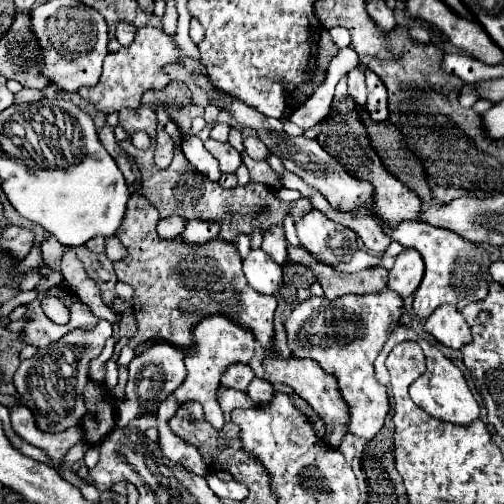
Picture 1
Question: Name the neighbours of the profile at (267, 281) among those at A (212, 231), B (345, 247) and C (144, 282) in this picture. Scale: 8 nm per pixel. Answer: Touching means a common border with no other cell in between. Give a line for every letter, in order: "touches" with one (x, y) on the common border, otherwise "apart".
A: apart
B: apart
C: touches (251, 286)

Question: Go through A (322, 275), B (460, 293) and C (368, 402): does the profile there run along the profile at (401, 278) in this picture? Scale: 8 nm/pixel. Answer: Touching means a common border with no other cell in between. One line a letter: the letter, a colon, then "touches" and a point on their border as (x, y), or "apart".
A: touches (387, 279)
B: touches (424, 265)
C: touches (396, 292)

